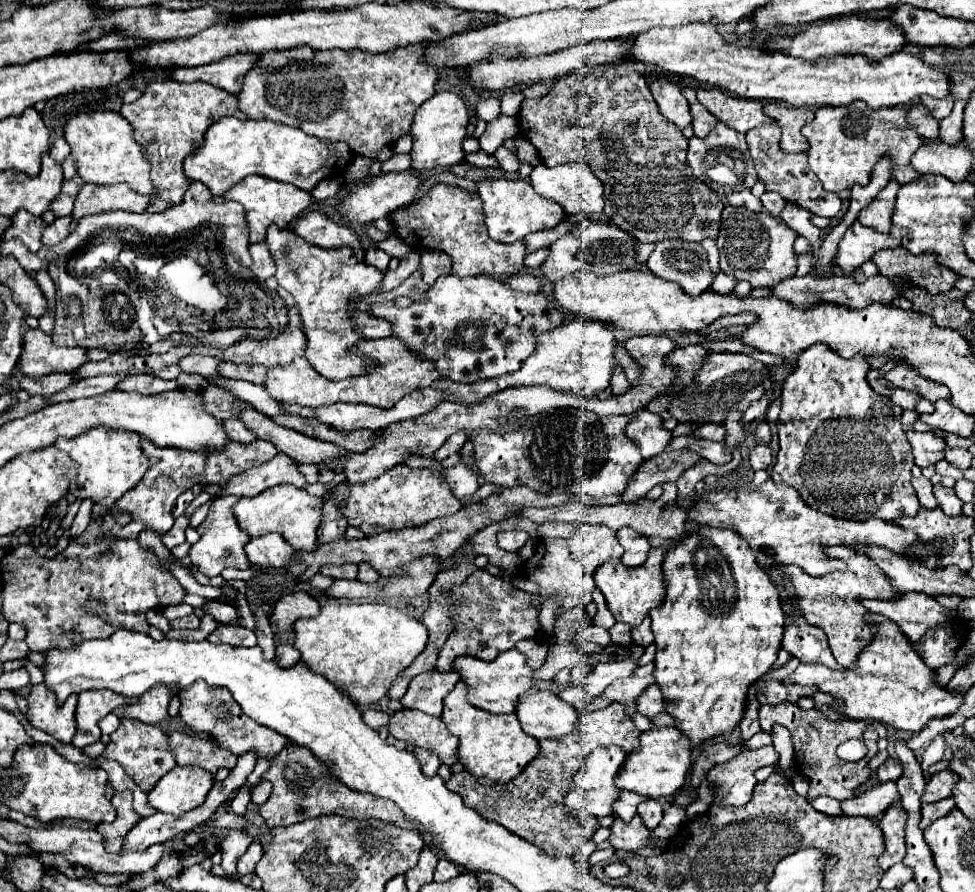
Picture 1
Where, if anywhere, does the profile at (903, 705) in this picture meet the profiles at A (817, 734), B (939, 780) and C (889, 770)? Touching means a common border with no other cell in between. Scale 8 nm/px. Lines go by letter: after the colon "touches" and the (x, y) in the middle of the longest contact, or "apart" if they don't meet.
A: touches (853, 718)
B: apart
C: apart

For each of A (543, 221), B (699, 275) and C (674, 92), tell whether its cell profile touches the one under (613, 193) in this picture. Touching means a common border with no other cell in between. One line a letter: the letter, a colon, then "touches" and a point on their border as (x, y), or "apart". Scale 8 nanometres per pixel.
A: apart
B: touches (678, 238)
C: touches (658, 108)

